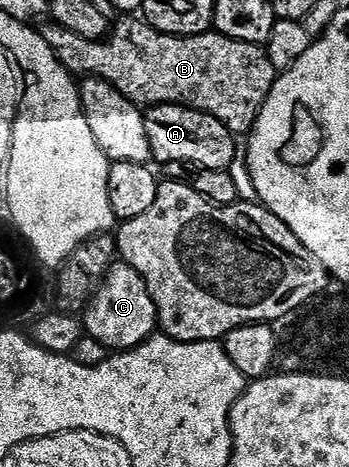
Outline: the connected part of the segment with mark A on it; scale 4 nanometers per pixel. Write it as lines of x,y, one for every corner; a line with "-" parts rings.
157,104
148,107
145,112
145,134
149,134
149,146
154,163
159,164
199,164
202,170
228,171
231,163
237,159
235,152
236,137
217,118
188,108
186,104

